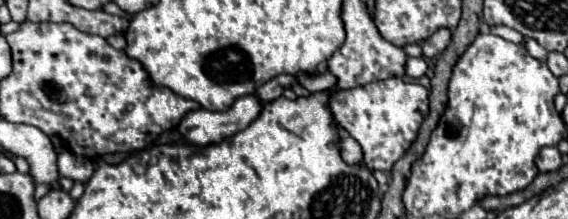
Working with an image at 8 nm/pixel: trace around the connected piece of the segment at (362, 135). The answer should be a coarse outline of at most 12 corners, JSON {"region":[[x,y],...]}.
{"region":[[394,77],[330,97],[372,171],[390,173],[428,115]]}

